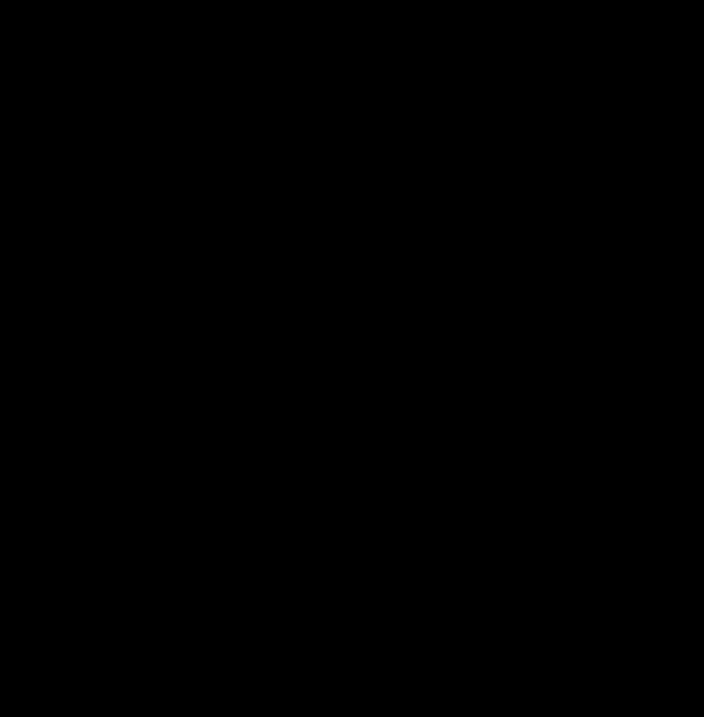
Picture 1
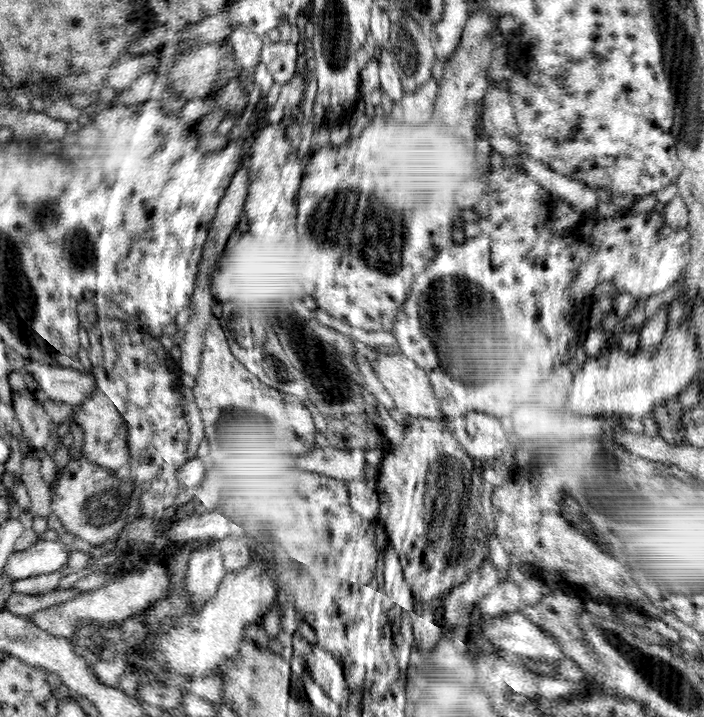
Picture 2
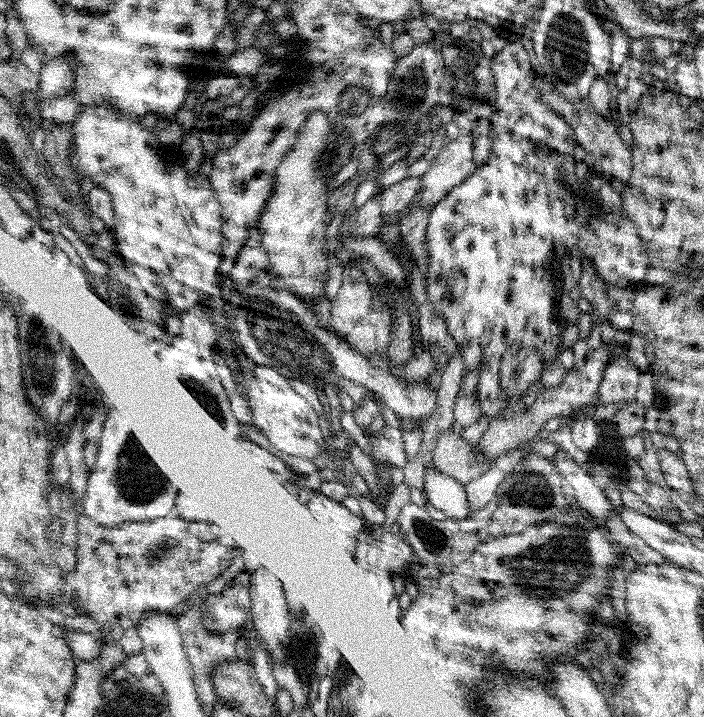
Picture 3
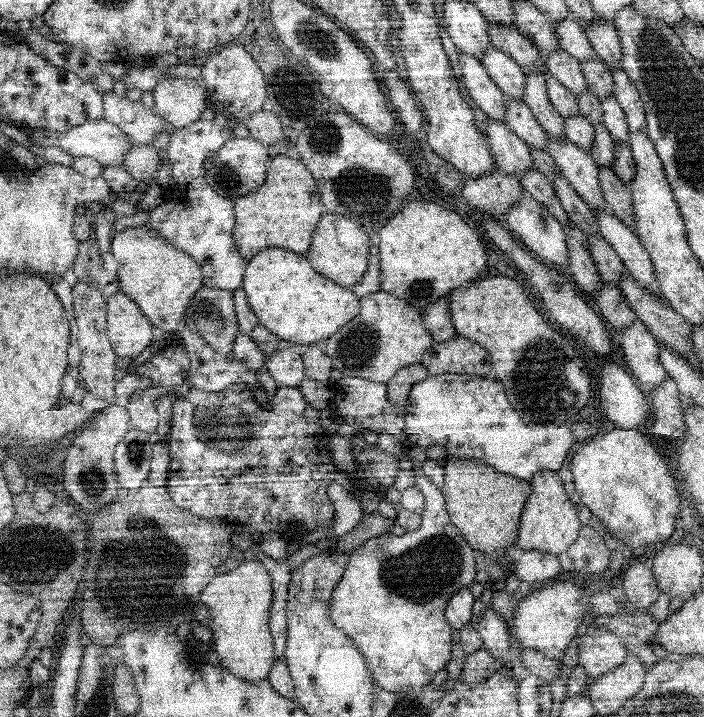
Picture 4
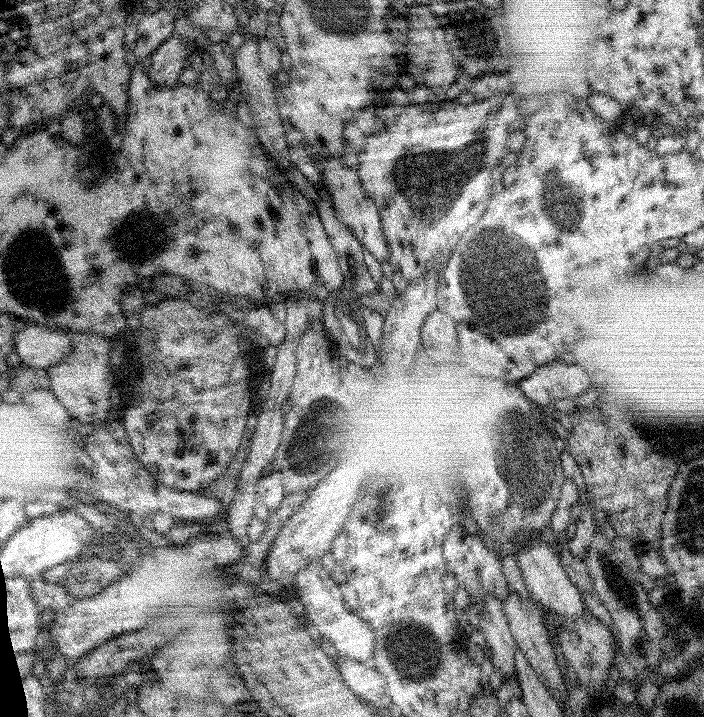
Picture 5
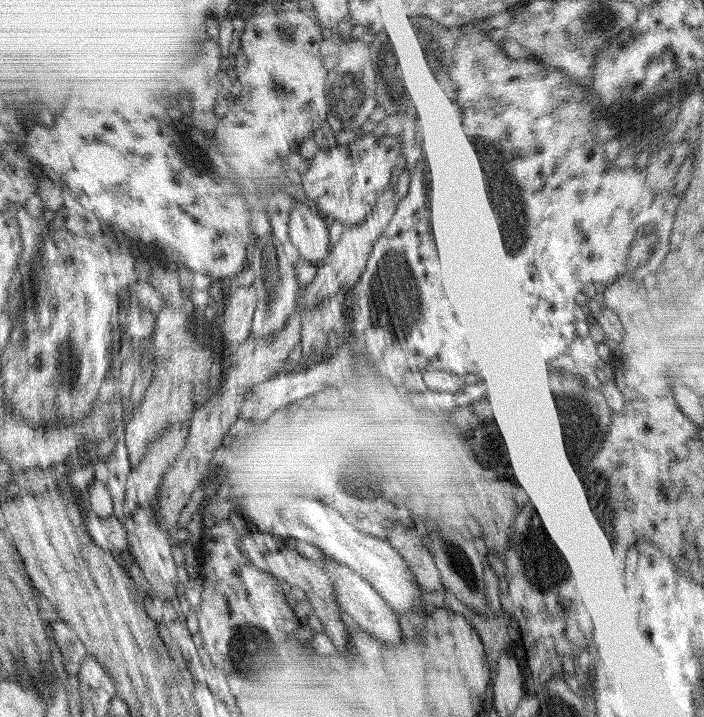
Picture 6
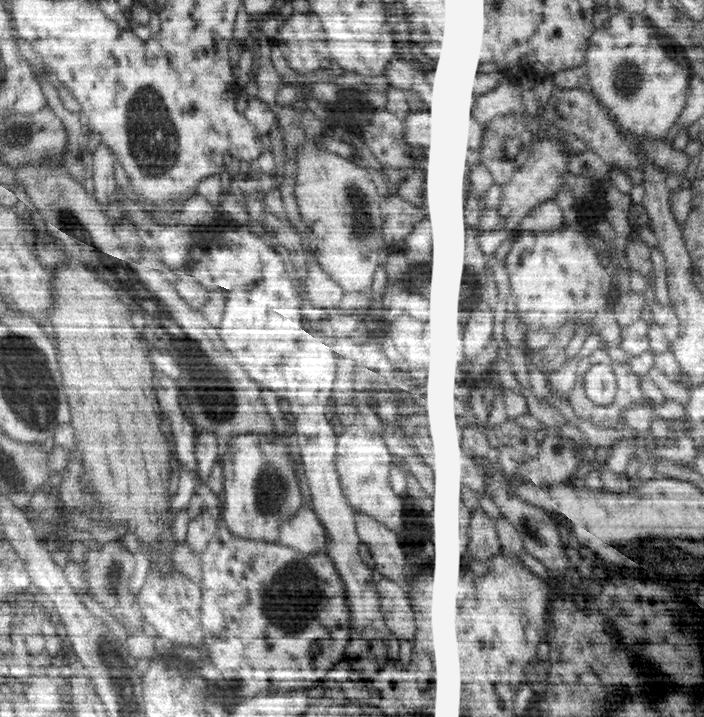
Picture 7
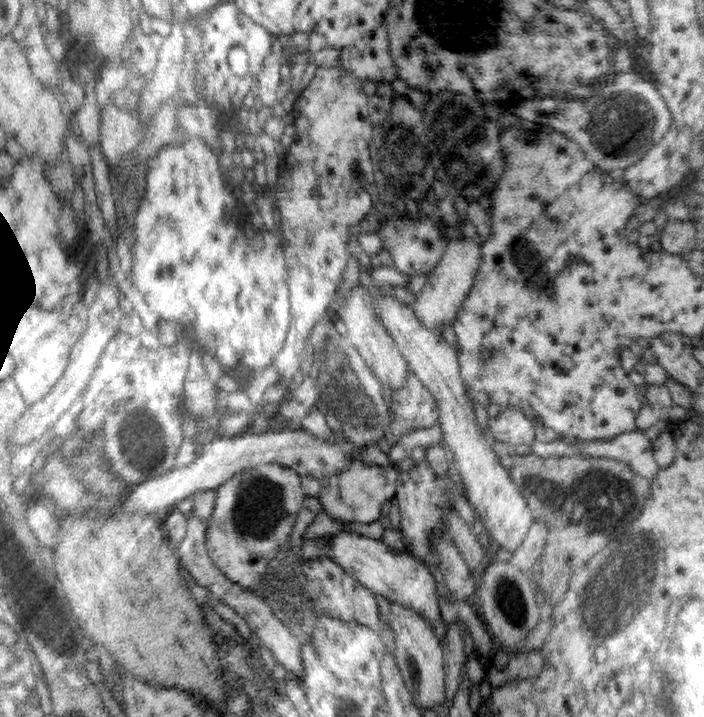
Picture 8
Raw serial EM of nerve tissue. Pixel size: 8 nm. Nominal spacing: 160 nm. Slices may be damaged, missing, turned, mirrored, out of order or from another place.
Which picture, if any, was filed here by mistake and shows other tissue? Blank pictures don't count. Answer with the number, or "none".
4

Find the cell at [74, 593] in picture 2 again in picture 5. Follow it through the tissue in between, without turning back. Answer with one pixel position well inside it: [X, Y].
[53, 595]

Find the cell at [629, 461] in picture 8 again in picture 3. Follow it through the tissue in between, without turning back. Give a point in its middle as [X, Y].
[592, 499]

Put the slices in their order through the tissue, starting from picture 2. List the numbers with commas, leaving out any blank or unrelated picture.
2, 5, 6, 8, 3, 7

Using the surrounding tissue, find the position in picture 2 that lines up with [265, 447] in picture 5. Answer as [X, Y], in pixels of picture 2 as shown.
[196, 449]

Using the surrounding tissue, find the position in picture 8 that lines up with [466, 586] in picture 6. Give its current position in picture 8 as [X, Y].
[527, 649]

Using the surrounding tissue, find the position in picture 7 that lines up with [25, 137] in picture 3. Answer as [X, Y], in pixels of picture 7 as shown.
[80, 193]

